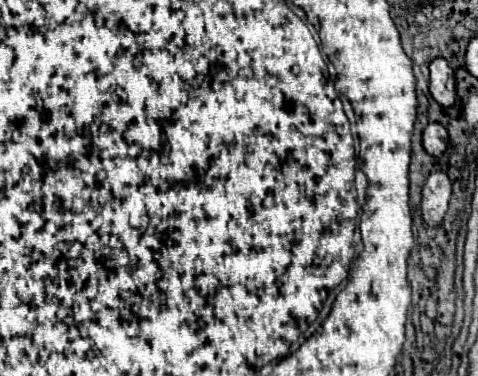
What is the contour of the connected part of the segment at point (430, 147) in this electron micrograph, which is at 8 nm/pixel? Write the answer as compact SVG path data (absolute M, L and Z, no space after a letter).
M434 122L434 124L428 124L424 134L422 134L422 144L424 144L424 150L432 156L440 156L446 148L448 148L448 132L442 124Z

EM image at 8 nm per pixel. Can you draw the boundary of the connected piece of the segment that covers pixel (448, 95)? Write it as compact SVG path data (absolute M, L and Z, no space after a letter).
M434 58L430 62L430 94L442 106L452 106L456 100L454 70L444 58Z

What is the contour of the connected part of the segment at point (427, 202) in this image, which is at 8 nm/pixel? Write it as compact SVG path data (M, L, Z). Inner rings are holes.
M444 172L430 174L430 178L422 190L422 216L428 226L432 226L432 228L442 226L450 198L452 198L450 178Z

